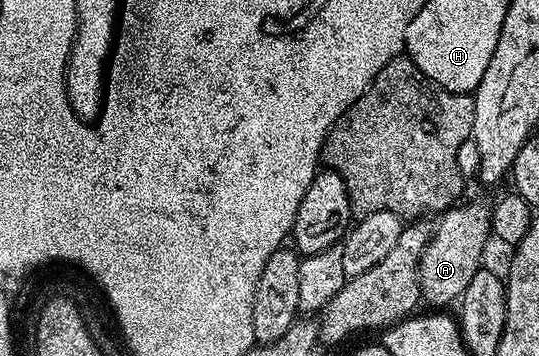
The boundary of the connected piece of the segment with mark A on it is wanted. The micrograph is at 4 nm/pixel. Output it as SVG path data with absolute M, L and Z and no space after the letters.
M466 203L455 205L443 212L442 219L433 228L430 239L426 243L424 253L418 266L418 290L421 298L435 303L435 308L442 309L445 303L453 304L461 300L464 289L468 289L468 281L476 277L483 266L482 254L486 251L486 242L491 242L490 207L482 203Z

